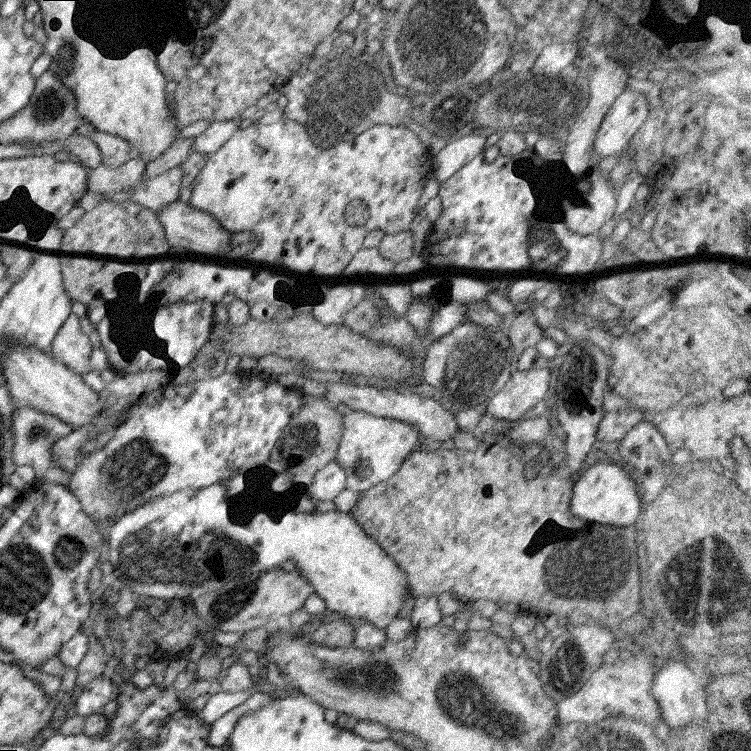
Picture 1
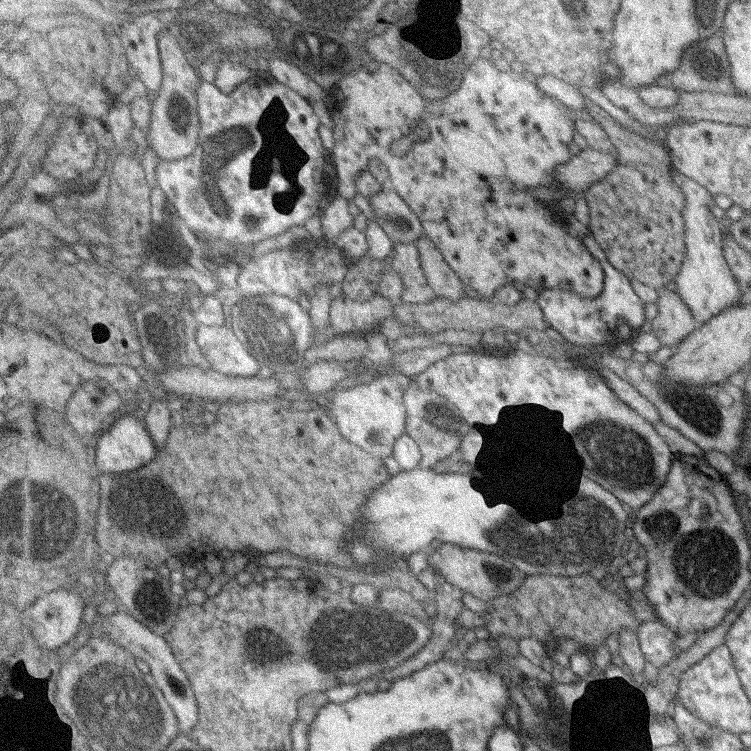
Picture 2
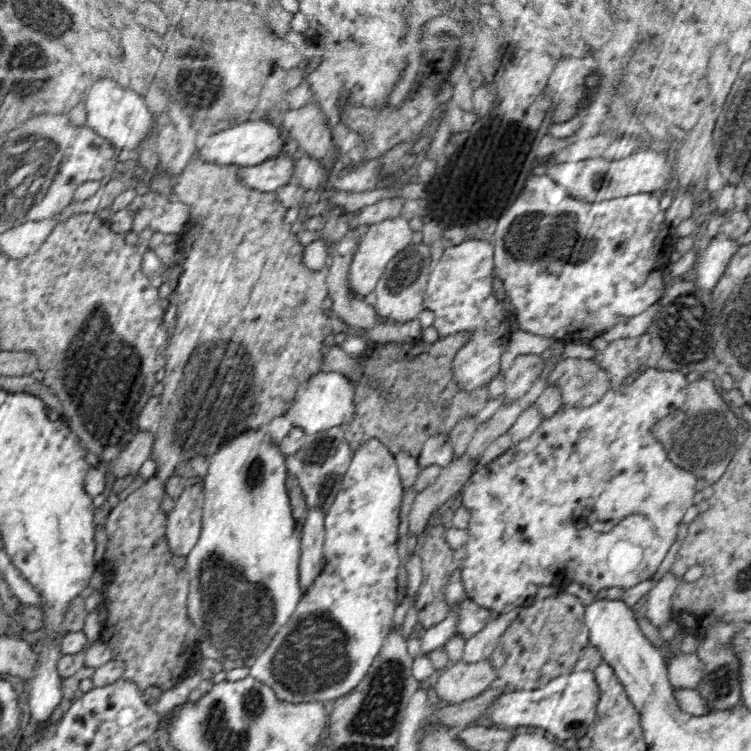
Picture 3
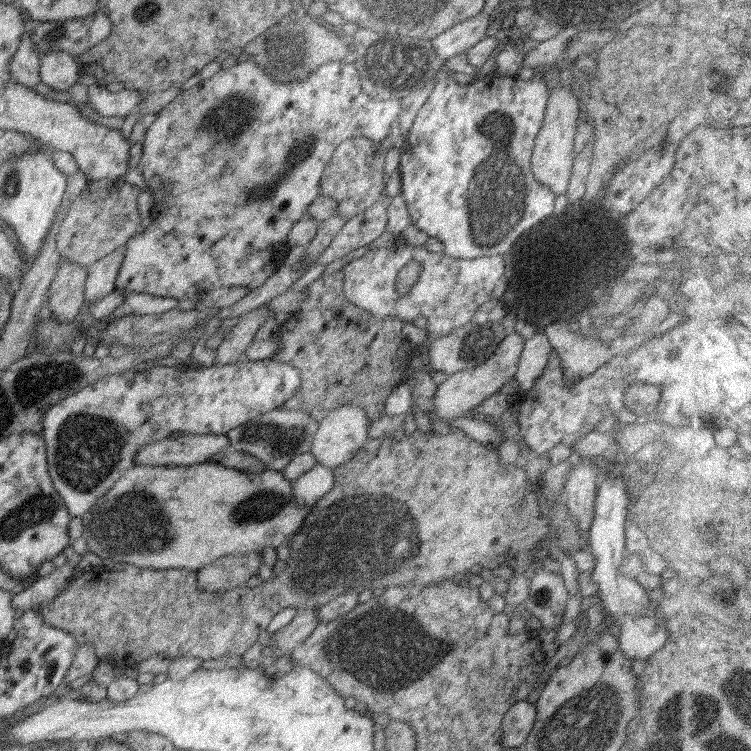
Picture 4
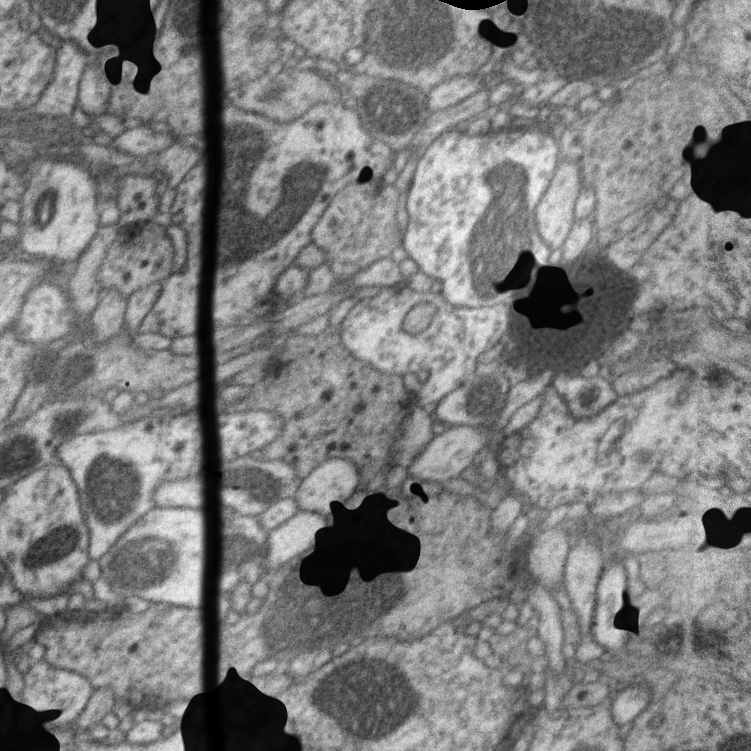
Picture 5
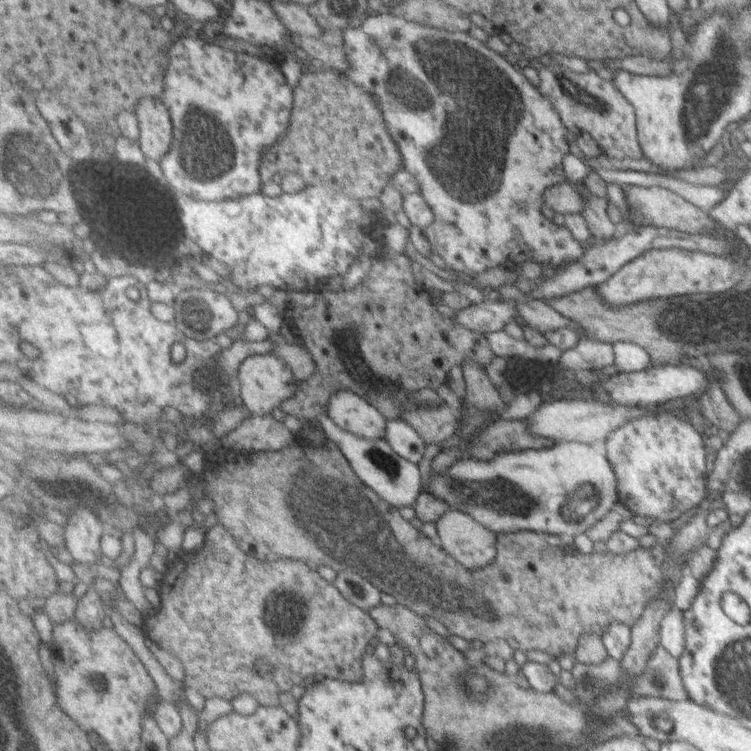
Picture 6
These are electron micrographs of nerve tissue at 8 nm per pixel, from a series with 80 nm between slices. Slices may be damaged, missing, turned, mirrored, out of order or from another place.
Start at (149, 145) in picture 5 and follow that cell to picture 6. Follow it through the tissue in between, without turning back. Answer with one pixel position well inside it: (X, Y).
(681, 118)

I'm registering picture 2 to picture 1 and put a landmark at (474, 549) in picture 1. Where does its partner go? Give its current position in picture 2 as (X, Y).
(258, 501)

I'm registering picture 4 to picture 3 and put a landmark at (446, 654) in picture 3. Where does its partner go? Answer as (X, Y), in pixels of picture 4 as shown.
(88, 319)

